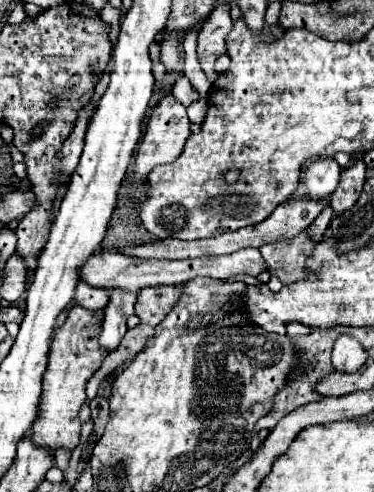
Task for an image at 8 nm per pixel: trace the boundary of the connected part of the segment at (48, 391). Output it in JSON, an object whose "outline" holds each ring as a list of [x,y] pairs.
{"outline":[[[72,305],[68,311],[68,319],[54,333],[48,367],[42,375],[42,395],[40,395],[40,411],[38,421],[32,427],[32,443],[38,447],[46,447],[52,453],[58,449],[74,451],[80,443],[82,423],[78,419],[80,407],[86,401],[86,383],[100,369],[108,351],[100,347],[98,337],[102,331],[102,319],[94,311],[88,311],[80,305]]]}

